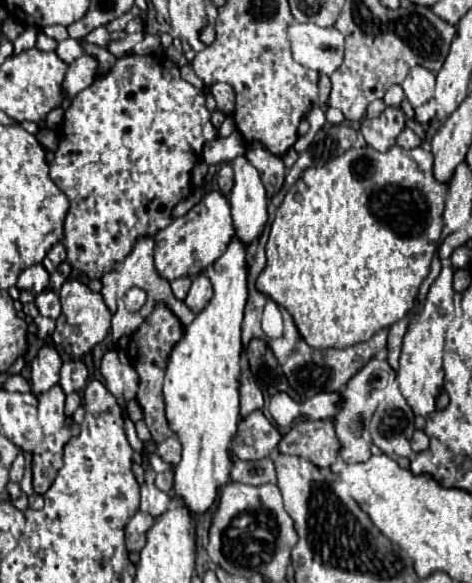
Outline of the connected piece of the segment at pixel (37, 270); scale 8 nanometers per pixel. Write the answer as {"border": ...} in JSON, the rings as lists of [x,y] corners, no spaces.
{"border":[[[34,264],[34,266],[30,266],[30,268],[26,268],[22,274],[20,274],[20,278],[18,278],[18,282],[16,282],[16,288],[20,288],[20,290],[28,290],[28,292],[32,292],[32,294],[38,294],[40,290],[46,290],[48,288],[48,272],[44,270],[44,266],[42,264]]]}

